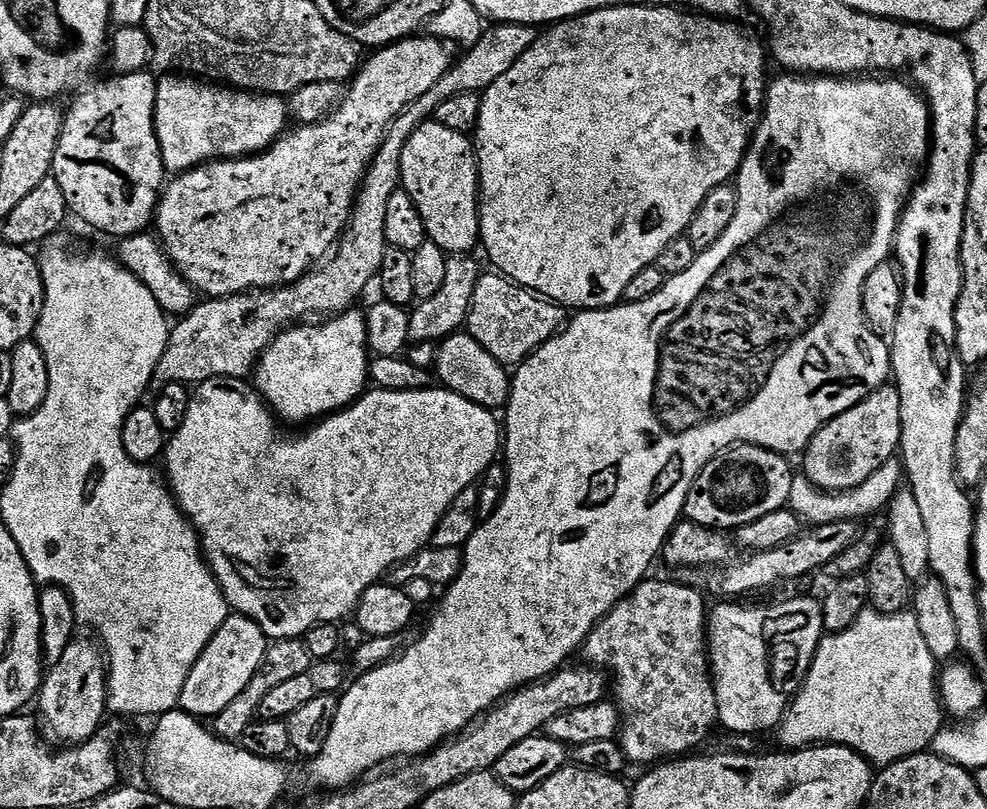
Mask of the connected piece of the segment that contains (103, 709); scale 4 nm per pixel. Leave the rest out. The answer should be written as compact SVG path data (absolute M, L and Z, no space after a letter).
M77 643L68 657L47 673L38 693L38 704L48 715L48 724L60 740L75 746L97 735L108 708L110 712L110 676L104 673L104 660L92 644Z

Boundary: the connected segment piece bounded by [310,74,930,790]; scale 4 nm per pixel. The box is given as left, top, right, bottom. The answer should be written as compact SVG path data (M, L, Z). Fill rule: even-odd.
M780 74L780 76L771 81L768 85L766 93L766 103L762 113L762 123L756 130L756 135L752 137L752 143L749 147L748 154L745 156L743 163L740 164L740 170L734 177L734 187L736 189L736 214L732 219L727 232L714 244L712 248L707 248L705 252L697 255L694 266L690 266L690 270L686 270L686 274L678 274L677 276L665 279L664 286L658 294L654 294L654 298L646 298L646 302L634 302L633 304L621 302L611 308L597 308L595 310L580 310L575 313L576 316L567 321L566 327L557 332L551 340L547 340L545 344L539 348L537 352L532 353L523 364L515 369L512 376L512 397L506 405L506 413L508 412L508 424L506 420L506 452L508 448L508 460L506 459L506 467L508 470L507 487L504 490L504 497L500 502L499 508L493 516L487 517L477 527L467 544L464 545L462 551L464 553L464 570L462 574L450 585L447 585L444 597L439 597L438 603L435 605L436 613L432 616L432 621L428 624L428 633L421 638L417 644L412 644L403 654L397 655L395 658L383 664L381 668L375 668L372 672L365 672L357 675L356 681L349 683L343 689L342 695L339 697L336 713L334 718L327 725L324 744L320 747L320 753L311 757L312 764L312 780L322 787L328 788L324 790L343 790L349 786L355 785L361 778L369 775L373 770L379 769L385 762L395 761L397 758L411 758L413 756L422 756L425 752L431 752L432 749L440 747L441 744L457 737L461 732L465 731L469 726L476 723L485 714L492 711L497 704L501 703L505 698L511 696L517 690L525 686L531 686L537 682L543 682L549 676L556 675L569 663L568 660L572 655L579 653L583 649L584 643L588 641L588 636L596 628L597 624L604 619L608 613L612 612L630 593L633 592L640 584L644 583L648 572L652 568L652 563L658 560L663 553L664 546L668 542L668 535L672 533L673 528L680 523L684 516L684 507L688 501L690 490L694 486L694 482L699 478L700 471L722 452L736 447L737 444L757 444L759 448L768 448L772 452L781 454L797 454L803 453L807 449L808 443L814 438L816 431L826 422L830 422L838 414L842 414L846 410L850 410L854 406L858 406L861 402L872 393L877 392L880 388L885 387L889 383L892 376L892 353L889 345L886 343L885 337L876 335L872 331L868 320L864 317L864 287L872 273L878 265L885 263L893 255L894 245L896 242L896 226L900 223L900 213L904 211L905 203L914 187L914 181L918 176L918 169L927 161L930 151L930 113L928 105L921 93L917 91L911 83L905 82L900 78L837 78L835 76L817 76L815 78L805 78L800 74ZM664 424L700 424L697 428L688 428L685 432L680 432L675 436L672 432L664 429Z

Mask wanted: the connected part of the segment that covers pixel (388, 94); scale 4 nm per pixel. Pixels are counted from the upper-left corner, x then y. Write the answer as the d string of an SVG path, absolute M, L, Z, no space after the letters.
M413 34L406 40L398 40L394 44L373 51L369 55L372 57L369 60L367 57L366 63L351 81L345 100L327 120L322 120L318 124L305 124L297 127L297 132L289 131L265 152L259 152L253 156L244 156L240 159L206 163L201 167L193 168L192 171L177 175L176 181L173 184L171 181L162 194L162 201L154 218L154 224L155 227L160 227L160 232L158 231L159 239L161 241L168 240L166 251L171 256L172 263L176 265L180 275L192 285L193 289L200 291L201 288L205 292L203 295L208 298L241 296L243 292L283 288L284 285L292 284L295 280L301 280L303 276L307 276L313 265L323 261L337 247L338 241L343 237L348 226L348 220L352 216L352 206L356 202L356 193L360 191L360 185L364 183L364 175L367 174L368 167L372 165L372 160L378 154L385 136L388 135L388 129L403 114L405 108L409 108L414 102L418 102L418 98L422 98L430 90L434 90L434 86L438 86L438 82L447 74L448 69L453 67L454 60L448 57L448 48L449 45L443 40L436 40L433 36L427 34Z

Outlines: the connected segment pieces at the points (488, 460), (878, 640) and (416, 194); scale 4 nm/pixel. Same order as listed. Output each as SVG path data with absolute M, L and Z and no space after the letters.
M219 376L216 381L205 380L199 385L182 426L167 441L167 479L180 507L202 537L203 547L210 553L211 570L220 581L229 605L239 615L256 620L269 641L295 640L307 637L308 631L319 624L336 624L343 616L351 617L360 607L360 599L368 588L381 583L392 569L432 544L432 536L451 510L452 503L469 491L473 487L471 484L475 485L491 464L497 463L496 451L502 448L502 424L492 416L495 415L489 409L462 398L456 392L449 392L443 386L429 386L413 392L368 390L355 404L321 419L307 429L309 432L305 436L296 437L279 428L281 425L272 409L247 379L231 380L229 376Z
M866 610L852 628L825 635L804 686L780 723L778 735L785 749L841 744L859 752L869 764L893 764L915 752L931 749L932 739L945 727L945 709L938 691L938 661L930 654L915 611L884 613Z
M425 122L409 136L402 154L400 178L403 191L414 198L414 206L426 222L429 241L449 254L472 254L481 243L480 232L480 165L473 141L465 133L450 130L435 122Z

